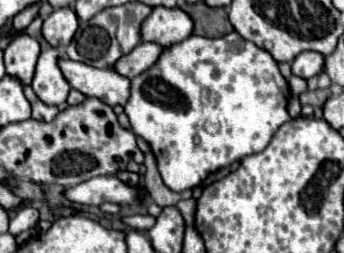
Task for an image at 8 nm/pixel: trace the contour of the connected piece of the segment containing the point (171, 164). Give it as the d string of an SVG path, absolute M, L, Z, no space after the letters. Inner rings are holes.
M237 32L221 38L189 36L187 40L165 48L155 66L131 80L131 98L125 106L125 114L129 116L133 132L149 142L163 182L171 190L183 192L195 188L209 174L261 152L279 126L291 120L287 114L289 96L289 84L267 50L243 40Z

